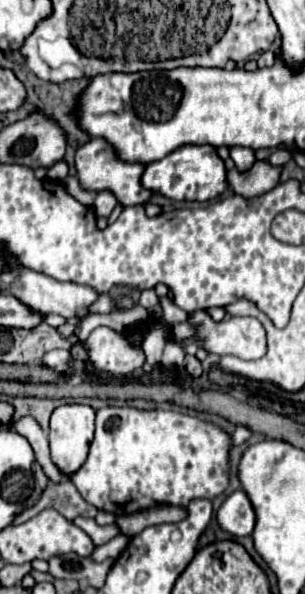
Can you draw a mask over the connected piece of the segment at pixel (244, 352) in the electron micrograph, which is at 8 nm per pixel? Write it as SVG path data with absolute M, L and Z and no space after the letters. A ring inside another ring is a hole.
M196 309L188 313L188 323L194 327L194 335L186 337L186 341L180 341L180 345L188 345L192 341L202 341L202 349L214 355L236 355L240 359L260 359L266 353L266 331L262 329L262 323L254 317L228 317L220 323L216 323L206 309Z

